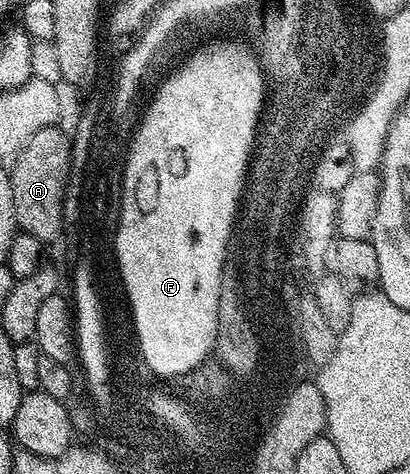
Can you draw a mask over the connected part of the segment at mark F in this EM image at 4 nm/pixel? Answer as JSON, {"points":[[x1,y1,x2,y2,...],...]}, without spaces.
{"points":[[206,46,201,54,193,54,193,58,189,58,189,62,185,62,181,70,177,70,177,75,170,76,169,82,163,83,161,94,157,94,153,102,153,110,149,110,145,118,145,126,141,126,141,131,137,134,137,146,131,147,131,157,127,164,127,212,123,214,122,221,122,267,125,278,129,281,132,303,138,308,140,343,145,345,148,362,155,369,161,370,161,374,177,374,177,370,189,370,189,366,193,366,193,362,198,362,201,354,209,350,209,342,213,342,213,318,217,318,217,270,221,270,230,239,235,234,233,217,238,217,243,191,247,186,251,155,254,153,261,121,258,104,259,75,255,60,249,58,249,53,235,46]]}

